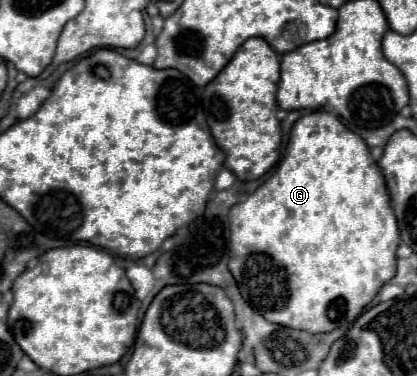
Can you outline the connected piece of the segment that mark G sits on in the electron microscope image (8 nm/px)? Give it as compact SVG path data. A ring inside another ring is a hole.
M325 110L312 111L306 116L302 116L300 120L296 120L296 124L292 126L292 132L290 132L286 154L278 162L272 176L254 194L250 194L244 202L234 204L230 208L230 272L232 272L234 280L238 282L238 286L242 288L242 296L268 322L296 328L296 330L306 330L312 334L330 332L330 330L338 328L340 324L352 324L362 314L362 310L372 302L372 298L382 288L382 284L394 276L398 242L400 242L398 224L396 224L394 210L390 206L390 198L386 192L386 182L384 182L384 176L380 172L380 166L370 156L366 142L358 134L348 130L334 114Z

